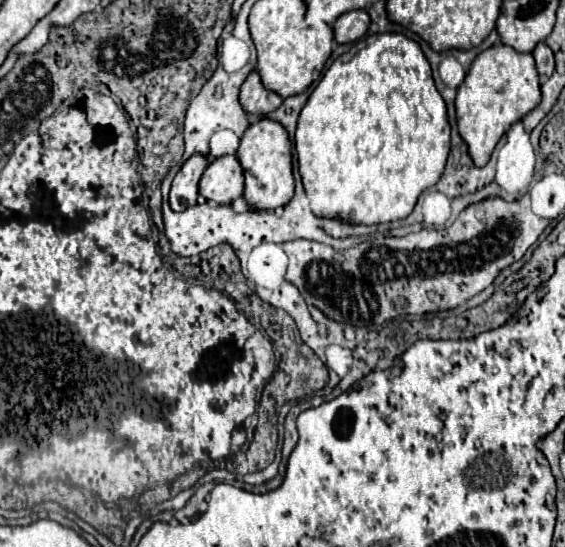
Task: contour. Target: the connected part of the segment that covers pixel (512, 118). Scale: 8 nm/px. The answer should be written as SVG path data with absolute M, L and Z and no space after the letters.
M496 43L490 49L482 51L462 87L458 87L456 95L456 117L458 117L458 131L462 139L468 143L470 157L476 167L484 167L500 141L500 137L518 123L528 111L538 107L542 101L538 71L534 67L532 53L520 53L504 43Z

